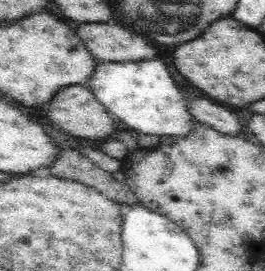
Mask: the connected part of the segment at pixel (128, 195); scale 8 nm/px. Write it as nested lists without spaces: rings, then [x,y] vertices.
[[[58,149],[55,159],[47,167],[53,176],[72,180],[85,186],[93,187],[106,198],[119,204],[133,204],[136,201],[133,191],[125,182],[119,182],[109,172],[93,164],[89,158],[82,156],[78,150]]]

